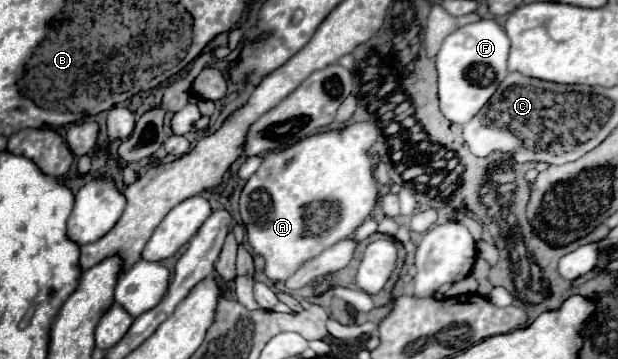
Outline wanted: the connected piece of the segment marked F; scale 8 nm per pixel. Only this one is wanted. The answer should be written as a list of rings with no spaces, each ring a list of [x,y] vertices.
[[[481,19],[453,31],[441,45],[437,53],[437,73],[439,73],[439,103],[443,115],[465,125],[471,121],[479,109],[491,99],[499,83],[507,77],[507,55],[509,37],[495,19]]]

